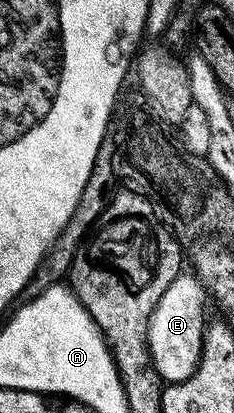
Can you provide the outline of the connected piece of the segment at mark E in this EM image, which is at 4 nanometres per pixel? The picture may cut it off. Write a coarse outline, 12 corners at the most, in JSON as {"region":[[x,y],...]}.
{"region":[[192,272],[162,292],[148,322],[165,383],[196,371],[210,294]]}

